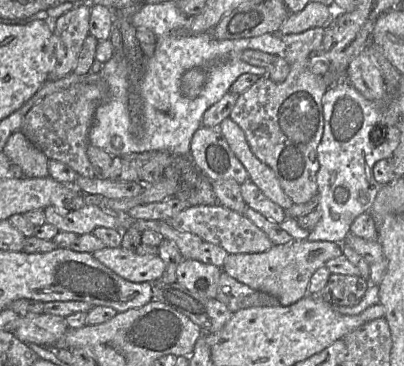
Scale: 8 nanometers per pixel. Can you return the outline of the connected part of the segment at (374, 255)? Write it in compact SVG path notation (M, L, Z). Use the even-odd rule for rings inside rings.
M349 232L342 242L362 256L369 266L370 282L379 285L387 270L387 259L381 244L353 235Z

